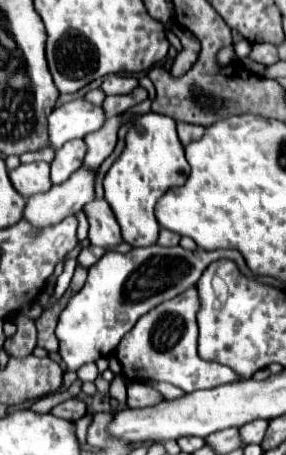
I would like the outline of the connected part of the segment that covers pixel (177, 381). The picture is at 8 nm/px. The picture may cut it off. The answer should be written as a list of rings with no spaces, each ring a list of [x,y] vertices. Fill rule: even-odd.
[[[191,287],[185,293],[161,303],[143,315],[137,325],[121,339],[115,355],[123,367],[123,377],[127,381],[167,381],[181,387],[185,393],[197,389],[211,389],[223,383],[233,383],[239,377],[233,369],[203,361],[197,355],[197,323],[195,315],[199,311],[197,289]]]

